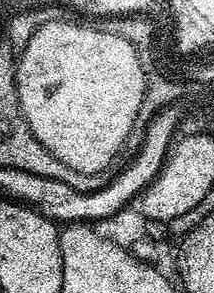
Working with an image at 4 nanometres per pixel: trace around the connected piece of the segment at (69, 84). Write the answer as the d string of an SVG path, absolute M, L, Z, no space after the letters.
M49 22L28 40L18 58L16 88L28 128L56 160L64 160L76 172L102 173L124 145L133 128L145 96L145 74L136 48L124 36L112 35L97 25L81 26L78 22Z

